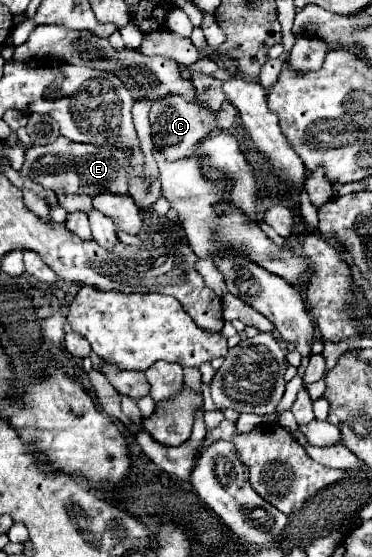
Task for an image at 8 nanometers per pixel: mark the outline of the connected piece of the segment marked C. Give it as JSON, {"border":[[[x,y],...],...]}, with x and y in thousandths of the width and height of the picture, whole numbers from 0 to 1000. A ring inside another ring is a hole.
{"border":[[[454,169],[449,176],[433,176],[422,183],[411,183],[406,190],[406,241],[411,251],[422,259],[422,266],[438,273],[438,280],[449,280],[454,287],[481,287],[503,276],[519,276],[530,259],[556,248],[556,241],[567,233],[610,233],[621,230],[621,223],[632,219],[632,205],[637,197],[616,187],[599,183],[599,190],[589,197],[567,197],[562,190],[540,187],[540,183],[503,183],[492,172],[476,169]]]}

